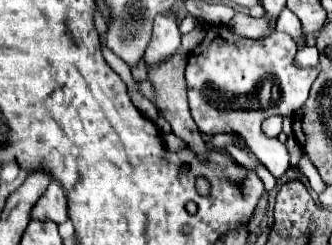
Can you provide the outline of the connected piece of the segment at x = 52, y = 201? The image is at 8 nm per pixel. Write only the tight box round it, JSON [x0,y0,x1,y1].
[32,181,68,223]

